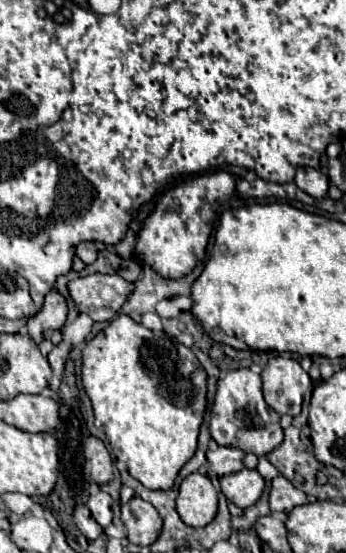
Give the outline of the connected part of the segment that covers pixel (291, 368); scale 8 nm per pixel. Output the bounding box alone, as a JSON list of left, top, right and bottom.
[263,357,311,417]

